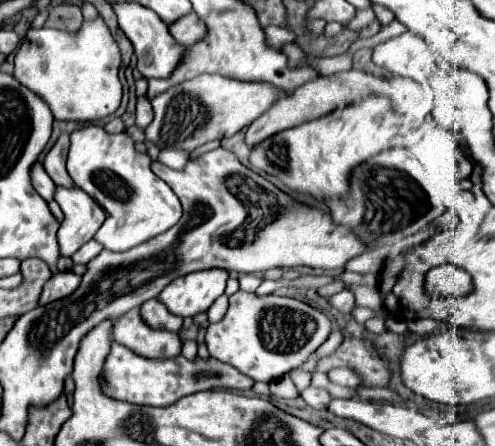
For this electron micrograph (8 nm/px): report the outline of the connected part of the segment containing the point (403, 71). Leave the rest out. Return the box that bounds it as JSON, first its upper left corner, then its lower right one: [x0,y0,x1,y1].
[373,31,435,81]

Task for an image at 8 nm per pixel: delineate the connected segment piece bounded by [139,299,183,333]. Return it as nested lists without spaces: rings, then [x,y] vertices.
[[[149,299],[145,301],[141,307],[141,317],[143,321],[151,327],[151,329],[165,329],[165,331],[173,331],[173,333],[179,333],[181,325],[183,325],[183,319],[177,317],[177,315],[169,315],[167,307],[163,303],[159,303],[157,299]]]

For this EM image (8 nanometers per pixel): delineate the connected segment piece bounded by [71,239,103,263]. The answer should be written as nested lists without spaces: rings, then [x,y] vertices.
[[[91,239],[91,241],[85,243],[71,259],[73,259],[73,263],[89,263],[89,261],[91,261],[93,257],[97,257],[101,251],[103,251],[103,245],[97,243],[95,239]]]

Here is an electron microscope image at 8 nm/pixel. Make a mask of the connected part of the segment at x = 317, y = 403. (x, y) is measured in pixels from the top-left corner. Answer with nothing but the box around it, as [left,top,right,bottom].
[301,387,331,409]

